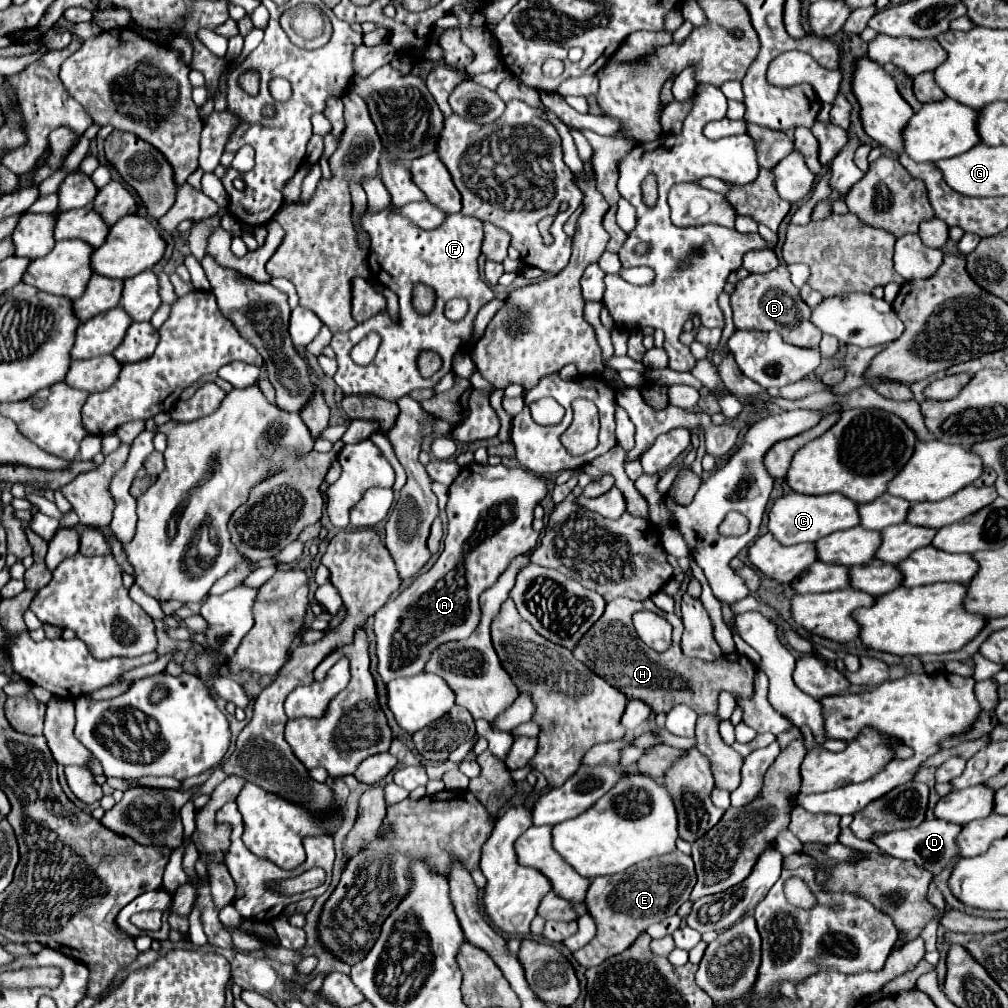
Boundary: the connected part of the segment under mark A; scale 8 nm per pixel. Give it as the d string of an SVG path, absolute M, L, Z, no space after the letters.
M469 464L465 466L455 482L449 486L449 502L447 502L447 536L445 546L433 568L425 574L419 574L411 586L407 586L397 598L389 600L375 614L375 642L377 642L377 672L383 682L391 682L393 678L417 676L423 672L423 664L427 656L435 650L435 646L467 638L475 626L479 624L479 594L491 588L497 578L509 568L515 556L529 554L539 544L539 532L533 530L533 508L547 494L545 480L535 476L533 472L521 470L517 466L509 468L505 464L489 466L489 464Z

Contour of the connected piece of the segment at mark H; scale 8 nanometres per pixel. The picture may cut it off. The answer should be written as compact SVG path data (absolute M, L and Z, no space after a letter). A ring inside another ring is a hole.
M615 598L613 602L607 604L605 614L591 626L587 636L579 642L579 648L575 648L573 656L583 662L589 670L593 670L597 676L601 676L607 684L617 688L627 696L627 700L641 700L645 702L653 714L667 714L673 706L677 704L687 704L693 708L699 716L701 714L713 714L717 716L717 696L721 690L731 692L733 696L741 694L745 698L753 696L753 676L755 676L755 666L751 664L749 658L733 652L727 656L721 656L719 660L713 662L703 662L703 660L691 660L683 656L679 648L683 624L677 614L667 614L659 610L651 598L643 602L627 600L627 598ZM637 610L651 610L659 616L665 616L671 626L673 626L673 646L659 654L651 650L647 644L639 640L635 634L635 628L631 624L631 614Z

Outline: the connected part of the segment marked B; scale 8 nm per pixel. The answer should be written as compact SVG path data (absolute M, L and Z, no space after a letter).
M777 266L767 274L749 274L741 282L737 282L735 296L731 296L731 308L737 330L775 330L789 344L803 348L819 346L821 332L809 322L811 308L801 300L799 288L791 284L787 266Z

